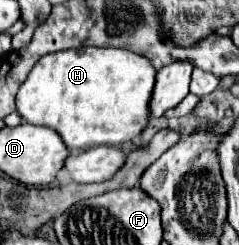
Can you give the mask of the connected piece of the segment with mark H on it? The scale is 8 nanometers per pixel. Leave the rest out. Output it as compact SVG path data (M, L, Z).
M77 48L77 50L53 52L43 56L29 72L27 80L23 82L17 94L17 112L29 124L41 124L53 128L63 138L63 142L71 152L79 152L101 144L117 146L123 142L131 142L147 128L151 120L149 102L153 96L155 74L157 70L153 68L153 64L131 50Z

